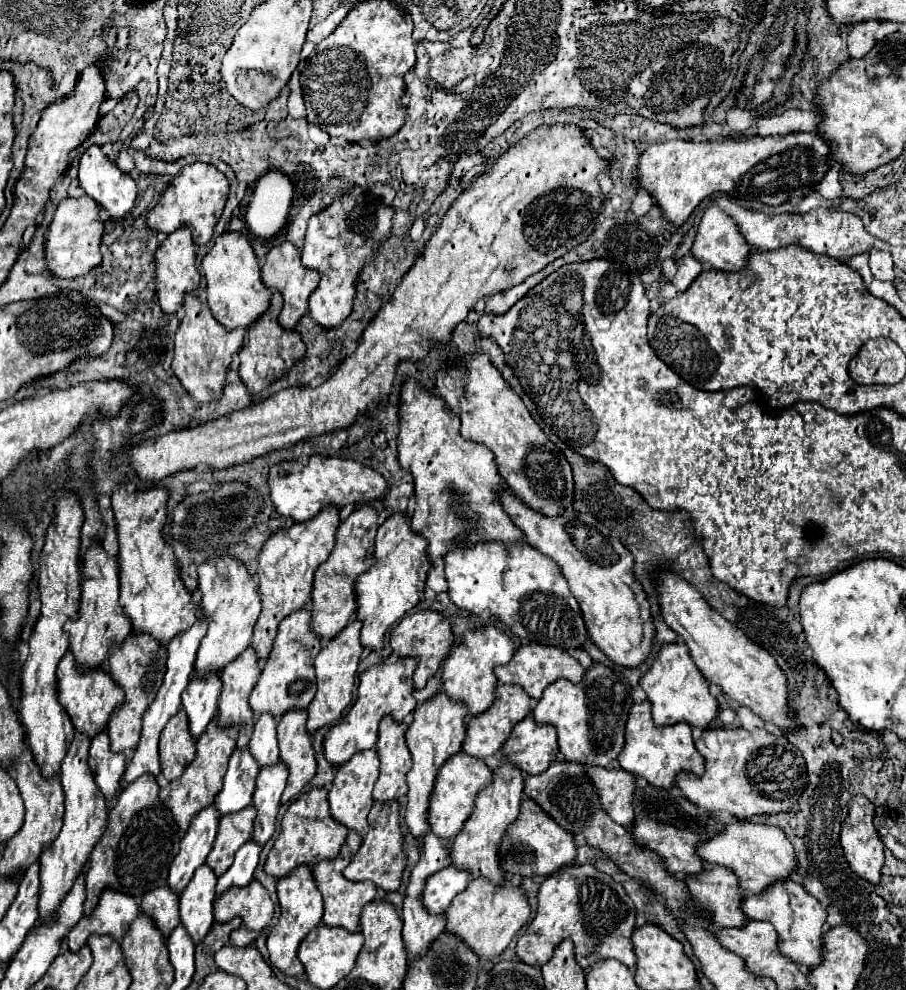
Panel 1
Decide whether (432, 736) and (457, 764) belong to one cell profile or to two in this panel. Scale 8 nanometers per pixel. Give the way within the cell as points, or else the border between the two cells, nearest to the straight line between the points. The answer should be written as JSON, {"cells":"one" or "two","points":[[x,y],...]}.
{"cells":"two","points":[[429,830],[427,820],[428,807],[438,769],[444,764],[444,761],[447,761],[452,755],[462,750]]}

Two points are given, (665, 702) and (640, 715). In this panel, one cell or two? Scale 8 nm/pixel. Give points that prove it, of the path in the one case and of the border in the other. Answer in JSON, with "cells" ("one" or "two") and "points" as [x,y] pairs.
{"cells":"two","points":[[648,700],[651,703],[653,720],[659,726],[665,727],[679,722],[688,722],[689,726],[695,730]]}

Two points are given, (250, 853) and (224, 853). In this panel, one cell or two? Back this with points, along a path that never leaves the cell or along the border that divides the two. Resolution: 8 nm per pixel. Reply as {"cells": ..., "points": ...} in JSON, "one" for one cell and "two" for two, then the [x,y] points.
{"cells":"two","points":[[218,877],[221,877],[228,871],[238,849],[243,847],[244,843],[247,843],[252,838]]}

